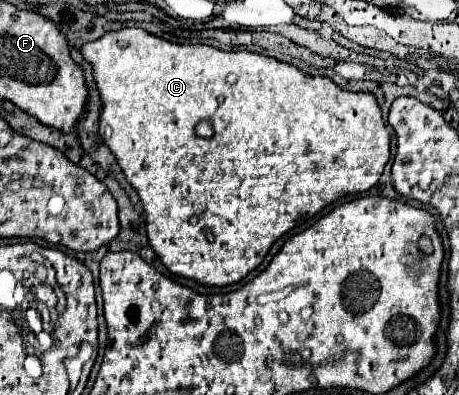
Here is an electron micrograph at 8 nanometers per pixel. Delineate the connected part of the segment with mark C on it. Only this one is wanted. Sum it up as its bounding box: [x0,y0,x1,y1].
[81,27,389,287]

